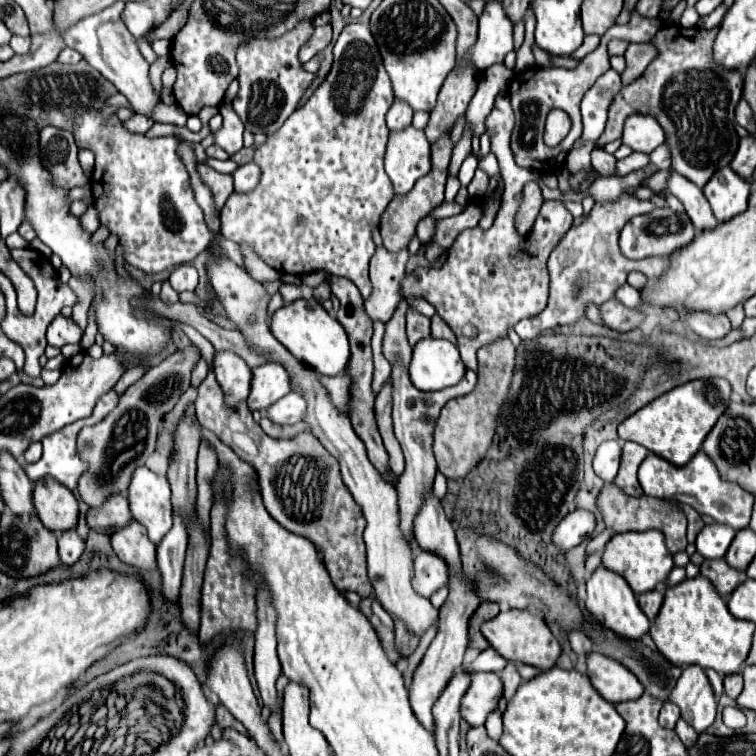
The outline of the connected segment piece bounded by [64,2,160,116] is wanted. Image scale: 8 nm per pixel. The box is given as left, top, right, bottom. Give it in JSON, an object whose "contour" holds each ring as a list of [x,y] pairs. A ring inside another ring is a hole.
{"contour":[[[114,2],[112,6],[82,18],[80,22],[76,22],[74,26],[70,26],[68,30],[64,30],[64,44],[68,48],[74,48],[76,52],[80,52],[84,56],[84,60],[96,68],[100,74],[104,74],[104,78],[108,78],[118,92],[122,92],[136,114],[144,114],[148,116],[148,112],[158,104],[158,96],[154,94],[152,86],[150,86],[150,78],[148,78],[148,68],[150,64],[142,58],[134,36],[128,32],[128,28],[124,26],[120,14],[124,10],[124,2]]]}

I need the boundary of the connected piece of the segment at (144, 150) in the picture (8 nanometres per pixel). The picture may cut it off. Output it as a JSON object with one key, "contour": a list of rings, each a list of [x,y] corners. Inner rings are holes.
{"contour":[[[100,112],[80,114],[74,120],[74,136],[78,148],[88,148],[96,154],[92,192],[96,208],[100,212],[100,224],[106,224],[110,232],[118,234],[120,244],[124,244],[124,258],[128,264],[144,270],[146,274],[160,274],[164,270],[172,270],[176,266],[192,262],[200,252],[210,246],[214,234],[208,230],[200,206],[196,206],[194,202],[196,198],[192,194],[188,170],[184,162],[180,162],[176,136],[146,138],[140,134],[130,134],[120,126],[116,114],[108,120],[108,124],[102,124]]]}

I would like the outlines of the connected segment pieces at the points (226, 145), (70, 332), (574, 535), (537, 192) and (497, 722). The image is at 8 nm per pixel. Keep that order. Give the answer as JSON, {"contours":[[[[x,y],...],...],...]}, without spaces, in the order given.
{"contours":[[[[231,103],[219,105],[219,113],[223,117],[222,128],[214,134],[214,144],[224,148],[228,154],[236,154],[242,148],[242,132],[244,124],[233,110]]],[[[56,316],[52,320],[52,324],[48,326],[48,344],[50,346],[56,346],[56,348],[62,348],[64,344],[74,344],[74,342],[80,342],[82,338],[82,330],[74,324],[72,318],[64,318],[64,316]]],[[[576,508],[564,516],[564,520],[554,530],[554,544],[562,550],[570,550],[578,546],[582,540],[590,538],[596,528],[596,516],[588,510]]],[[[528,182],[524,186],[522,206],[520,206],[518,214],[516,214],[516,230],[520,234],[528,234],[532,230],[542,204],[544,204],[544,196],[542,196],[540,186],[536,182]]],[[[494,710],[488,720],[486,720],[486,730],[488,730],[488,736],[492,740],[500,740],[500,734],[502,734],[502,714],[498,710]]]]}

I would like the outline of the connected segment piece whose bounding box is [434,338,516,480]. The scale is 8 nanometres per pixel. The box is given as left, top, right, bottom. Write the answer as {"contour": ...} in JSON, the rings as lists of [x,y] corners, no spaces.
{"contour":[[[502,338],[490,346],[482,346],[478,350],[478,384],[472,394],[452,398],[444,404],[436,426],[434,426],[434,456],[438,462],[438,470],[448,478],[464,478],[472,468],[476,468],[488,446],[492,446],[496,434],[496,422],[500,414],[500,406],[508,396],[508,386],[512,384],[512,370],[516,360],[516,348],[508,338]]]}

